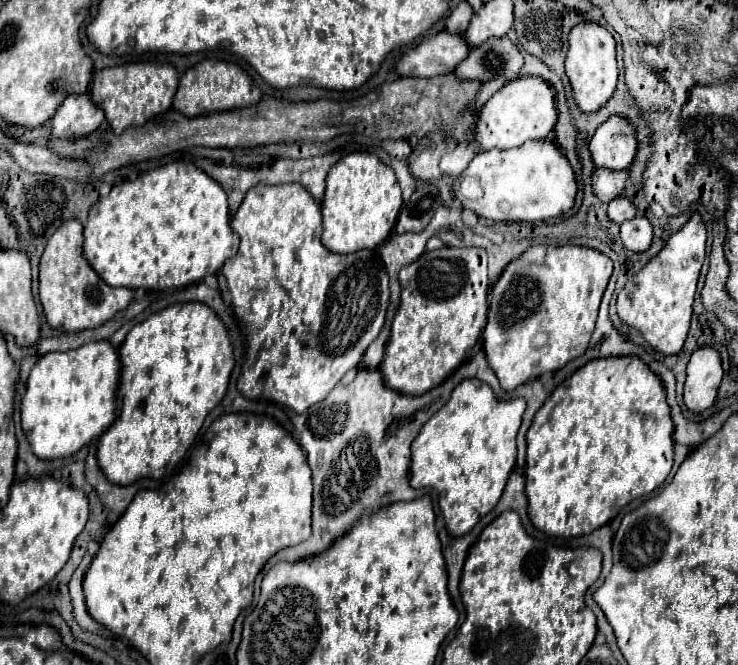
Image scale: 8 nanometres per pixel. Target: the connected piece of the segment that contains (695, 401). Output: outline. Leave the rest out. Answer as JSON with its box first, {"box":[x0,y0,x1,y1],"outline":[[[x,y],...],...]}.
{"box":[684,347,722,413],"outline":[[[700,347],[692,353],[688,363],[688,377],[684,385],[684,403],[692,413],[702,413],[714,405],[718,385],[722,379],[722,363],[718,351]]]}

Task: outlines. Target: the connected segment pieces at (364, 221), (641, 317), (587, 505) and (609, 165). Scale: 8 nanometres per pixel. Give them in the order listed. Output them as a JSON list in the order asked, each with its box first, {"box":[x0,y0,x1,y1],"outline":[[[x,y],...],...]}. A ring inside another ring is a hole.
[{"box":[322,151,402,255],"outline":[[[368,151],[348,153],[328,173],[326,195],[322,201],[322,243],[330,251],[342,255],[356,253],[360,249],[376,249],[390,237],[400,207],[402,191],[392,167],[388,167]]]},{"box":[618,213,706,355],"outline":[[[698,213],[668,239],[664,249],[634,277],[630,277],[624,289],[618,293],[618,317],[640,331],[640,335],[660,353],[676,355],[690,329],[692,303],[696,293],[696,283],[700,277],[702,261],[706,255],[706,227]]]},{"box":[526,357,674,537],"outline":[[[600,357],[568,379],[538,409],[526,433],[526,497],[536,529],[556,537],[580,537],[606,525],[630,501],[660,489],[672,469],[674,439],[666,391],[656,373],[638,357]]]},{"box":[590,117,636,169],"outline":[[[610,117],[604,121],[594,137],[590,139],[590,155],[594,167],[606,169],[628,169],[636,157],[636,137],[634,127],[624,117]]]}]

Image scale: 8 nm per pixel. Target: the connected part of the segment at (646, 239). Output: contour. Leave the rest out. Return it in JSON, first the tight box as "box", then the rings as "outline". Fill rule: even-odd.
{"box":[620,215,652,251],"outline":[[[636,215],[620,225],[620,239],[630,251],[646,251],[652,243],[652,225],[644,215]]]}

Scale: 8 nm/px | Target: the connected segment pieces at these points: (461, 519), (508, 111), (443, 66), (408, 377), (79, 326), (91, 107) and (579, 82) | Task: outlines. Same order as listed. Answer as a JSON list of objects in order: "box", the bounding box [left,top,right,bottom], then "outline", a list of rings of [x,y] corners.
[{"box":[410,379,526,535],"outline":[[[464,379],[452,391],[448,403],[430,417],[420,429],[418,437],[412,441],[412,461],[410,461],[410,485],[414,489],[432,487],[438,491],[438,505],[446,517],[446,529],[452,535],[468,533],[480,517],[484,517],[500,499],[504,485],[512,467],[516,465],[516,433],[526,409],[524,399],[500,401],[492,389],[480,379]]]},{"box":[474,77,556,149],"outline":[[[518,77],[500,87],[478,111],[474,123],[474,143],[482,149],[514,149],[528,139],[544,139],[556,123],[554,91],[544,79]]]},{"box":[396,31,470,77],"outline":[[[440,31],[406,51],[396,63],[396,73],[402,77],[434,77],[452,73],[468,51],[470,47],[460,35]]]},{"box":[382,247,488,395],"outline":[[[442,247],[436,251],[426,251],[420,259],[400,269],[400,305],[392,321],[390,341],[384,349],[382,375],[390,389],[404,395],[422,395],[436,385],[440,385],[468,355],[476,345],[488,315],[488,271],[486,271],[486,251],[478,247]]]},{"box":[40,219,134,333],"outline":[[[76,219],[66,221],[48,241],[40,259],[40,301],[50,327],[76,333],[98,327],[112,319],[118,311],[126,309],[134,297],[128,287],[102,285],[96,271],[82,257],[82,223]]]},{"box":[50,95,104,139],"outline":[[[68,95],[50,119],[52,139],[86,137],[100,127],[104,111],[92,103],[90,95]]]},{"box":[566,21,618,113],"outline":[[[590,21],[576,25],[570,31],[570,47],[566,53],[566,75],[570,79],[574,99],[582,113],[594,113],[600,107],[604,107],[604,103],[612,97],[618,79],[616,41],[610,35],[610,31]]]}]

